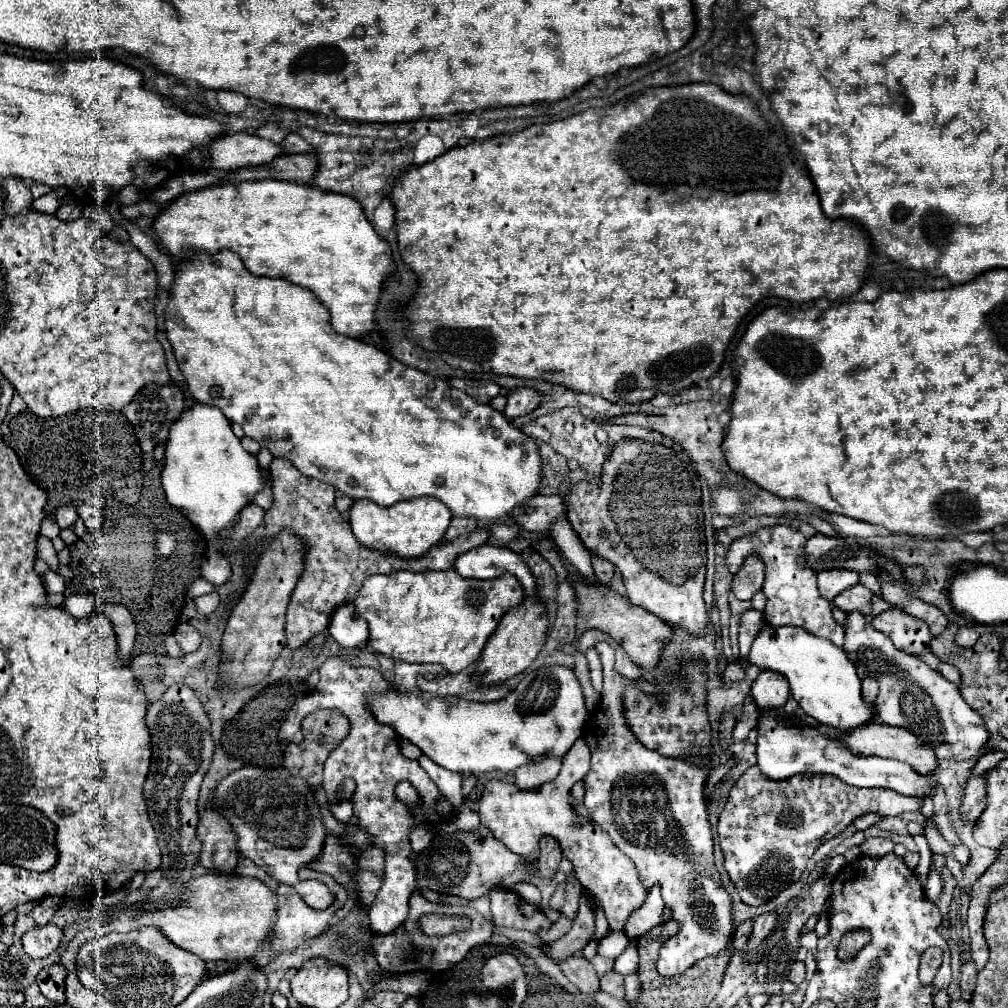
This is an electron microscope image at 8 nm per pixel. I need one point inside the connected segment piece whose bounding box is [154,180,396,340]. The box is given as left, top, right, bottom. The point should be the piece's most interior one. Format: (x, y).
(321, 240)

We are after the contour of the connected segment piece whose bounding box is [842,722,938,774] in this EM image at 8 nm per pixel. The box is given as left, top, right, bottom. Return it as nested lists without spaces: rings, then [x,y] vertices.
[[[866,724],[866,728],[856,728],[852,734],[846,732],[842,740],[848,744],[852,752],[862,752],[864,756],[880,756],[880,758],[894,758],[900,762],[908,762],[918,774],[930,774],[938,768],[938,758],[930,746],[926,746],[920,738],[916,738],[910,730],[906,728],[894,728],[886,724]]]

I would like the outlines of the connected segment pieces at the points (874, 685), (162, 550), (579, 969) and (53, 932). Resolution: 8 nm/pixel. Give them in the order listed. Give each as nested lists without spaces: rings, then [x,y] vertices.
[[[864,678],[862,680],[862,696],[866,702],[874,702],[878,696],[878,682],[874,678]]]
[[[158,532],[156,536],[156,552],[162,560],[168,560],[176,554],[176,538],[170,532]]]
[[[570,956],[566,960],[562,960],[558,964],[564,972],[564,976],[586,996],[594,996],[600,988],[598,988],[598,976],[592,968],[592,964],[586,958],[578,958],[578,956]]]
[[[54,924],[34,926],[22,936],[22,948],[32,958],[44,958],[52,954],[62,940],[62,930]]]

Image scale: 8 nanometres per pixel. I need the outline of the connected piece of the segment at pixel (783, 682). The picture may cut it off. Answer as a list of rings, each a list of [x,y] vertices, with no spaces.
[[[762,670],[752,682],[752,696],[758,708],[780,708],[790,696],[788,680],[772,670]]]

